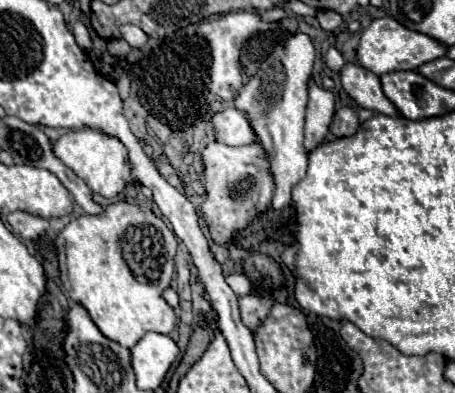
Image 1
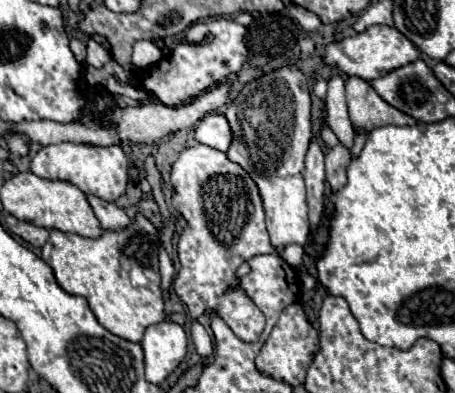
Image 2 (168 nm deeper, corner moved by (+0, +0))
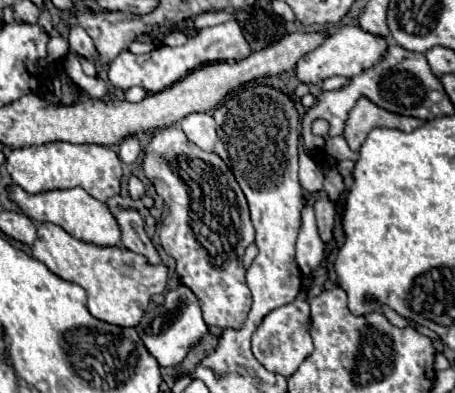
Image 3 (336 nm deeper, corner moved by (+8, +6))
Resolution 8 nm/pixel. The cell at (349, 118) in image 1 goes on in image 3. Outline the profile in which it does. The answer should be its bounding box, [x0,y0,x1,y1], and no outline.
[314,191,334,245]

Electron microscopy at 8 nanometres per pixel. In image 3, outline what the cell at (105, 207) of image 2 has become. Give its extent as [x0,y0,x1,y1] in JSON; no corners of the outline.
[116,209,162,265]

